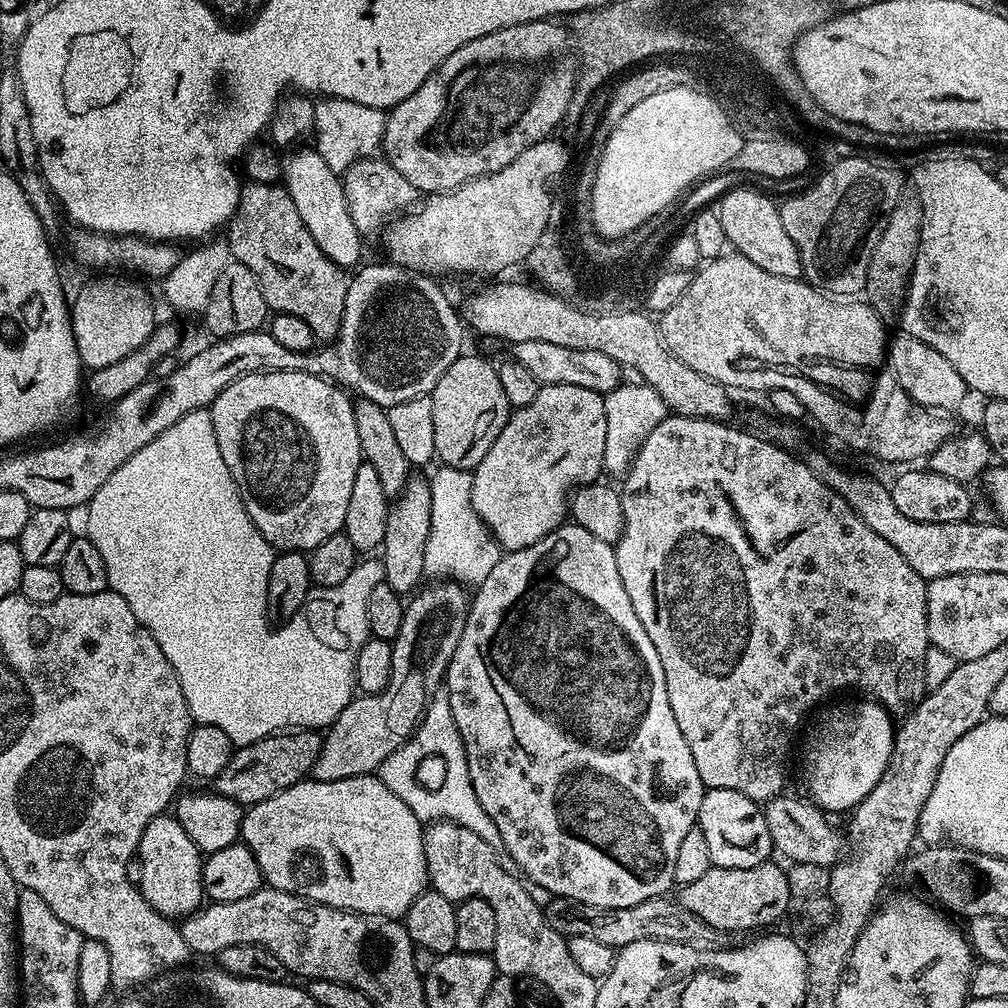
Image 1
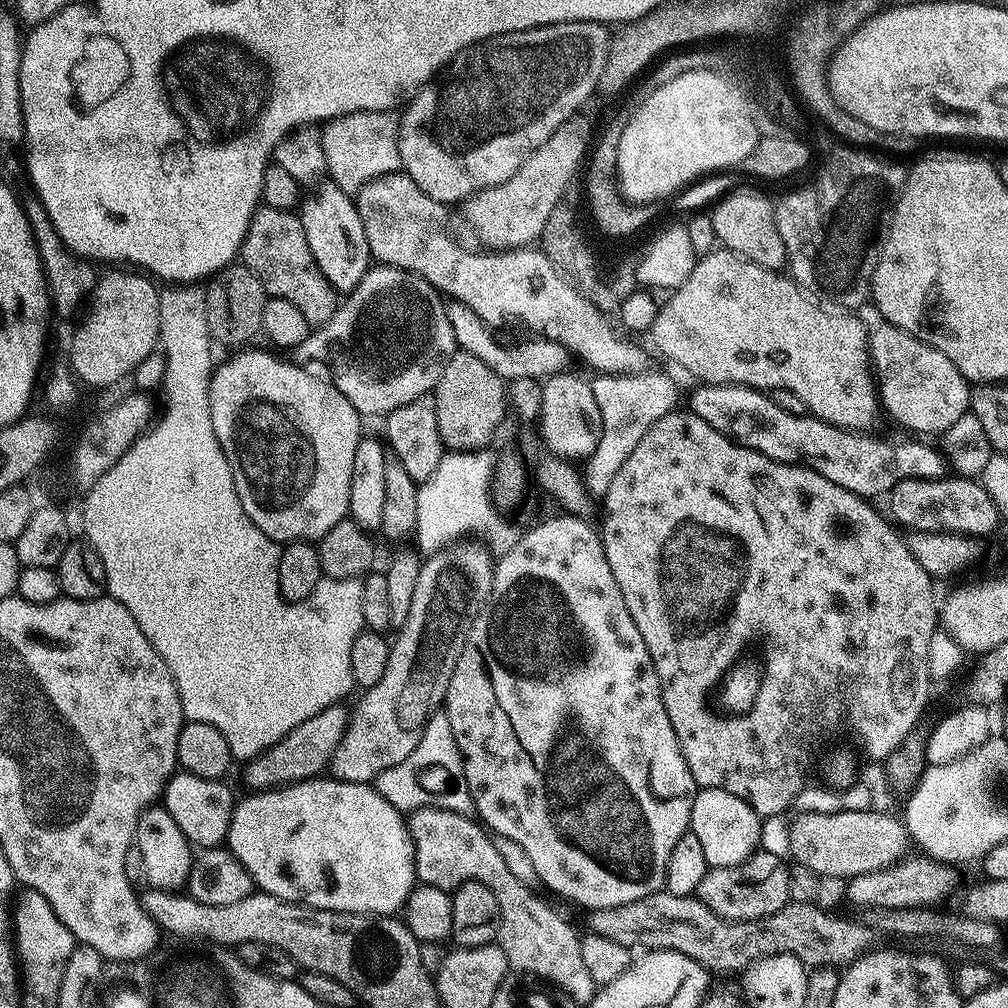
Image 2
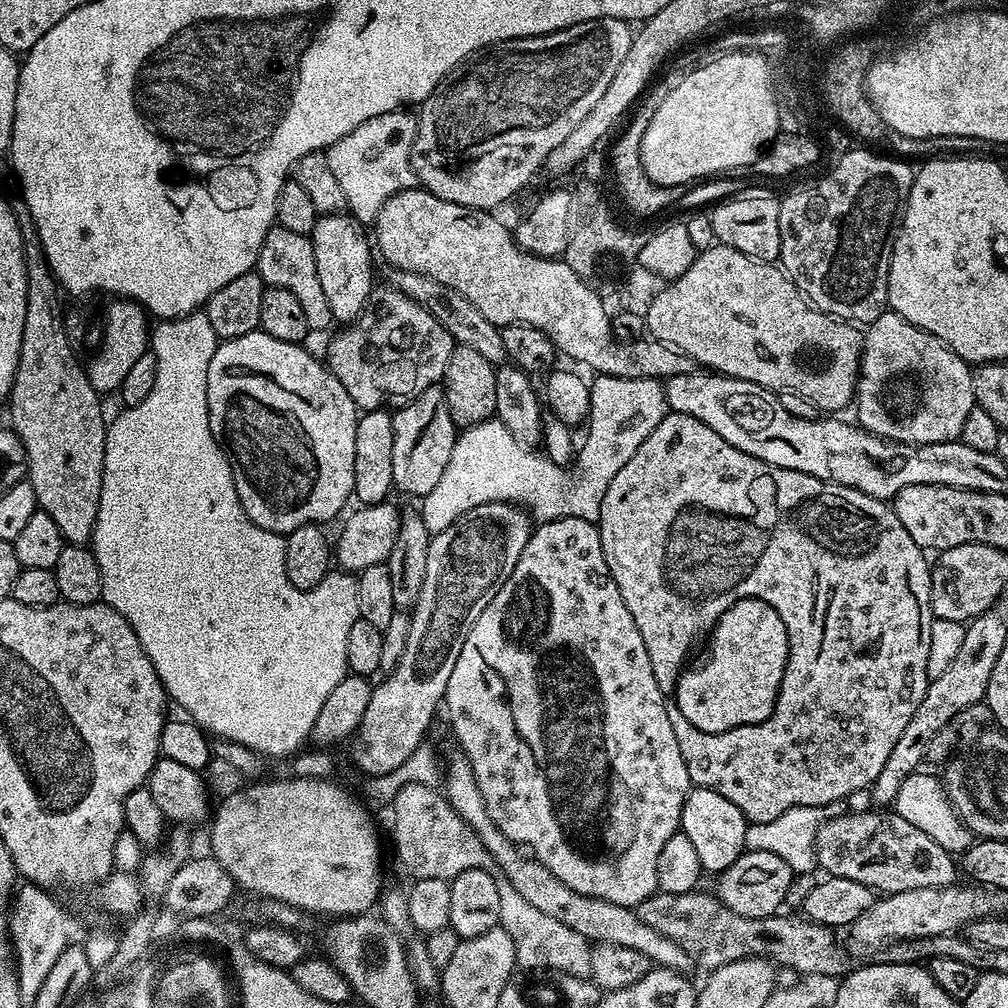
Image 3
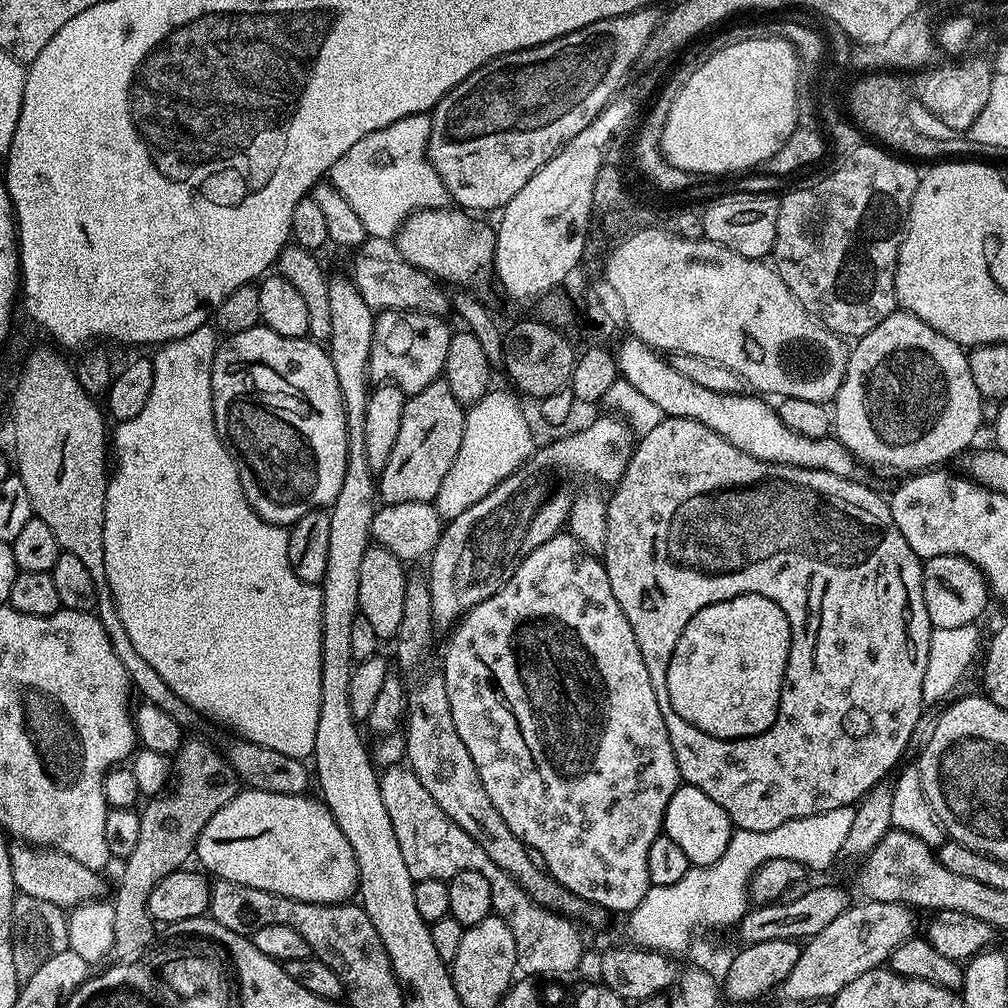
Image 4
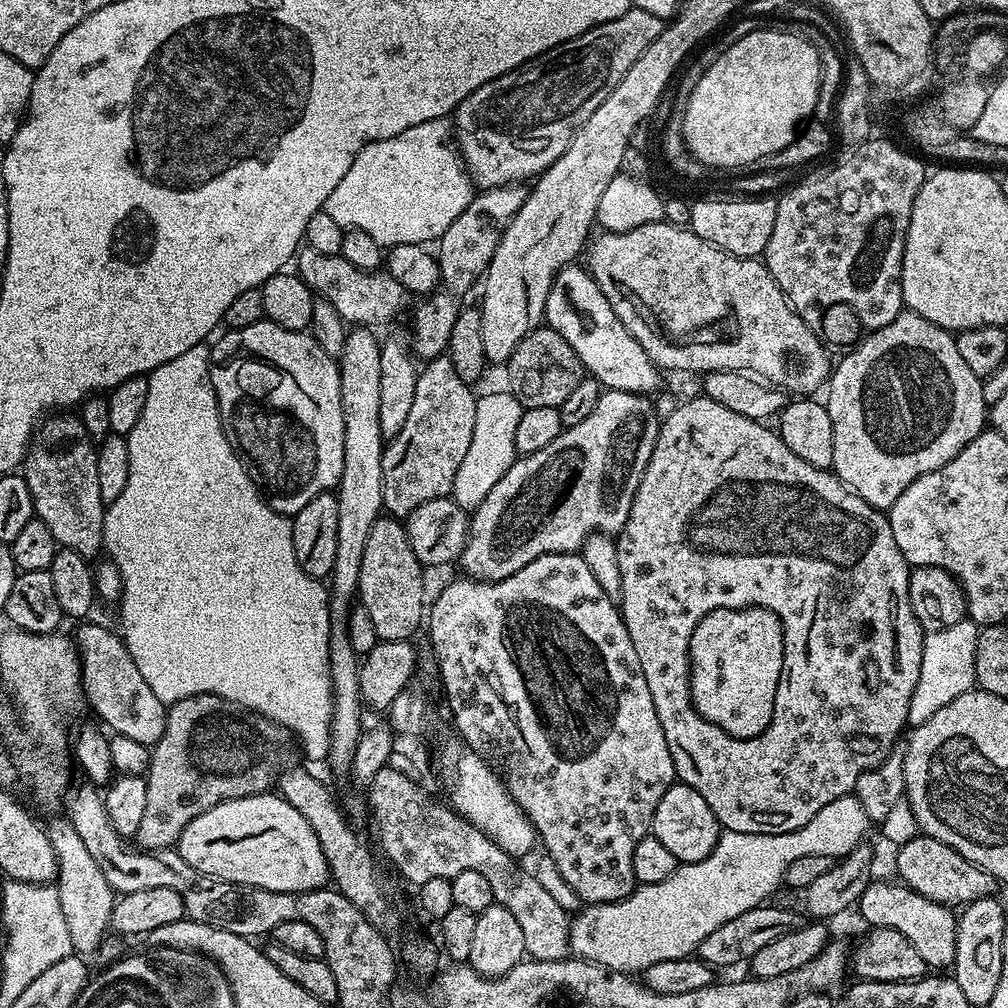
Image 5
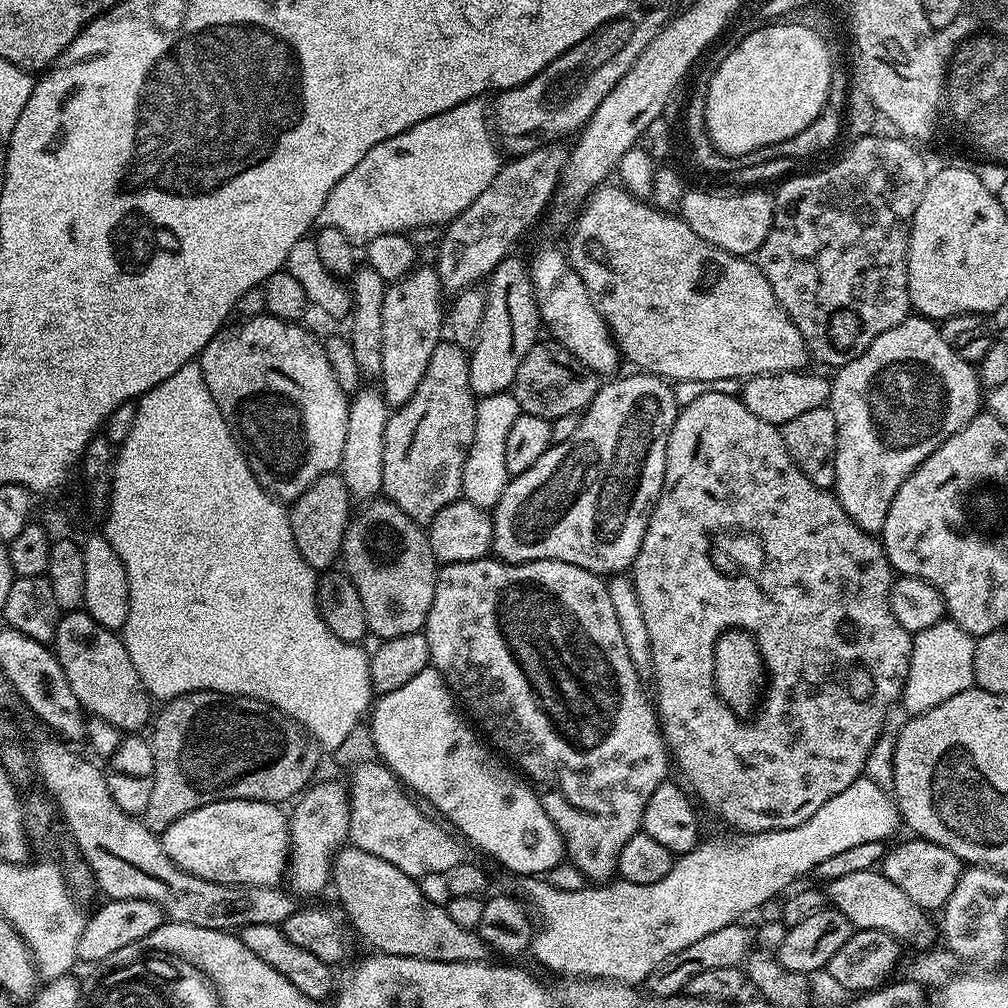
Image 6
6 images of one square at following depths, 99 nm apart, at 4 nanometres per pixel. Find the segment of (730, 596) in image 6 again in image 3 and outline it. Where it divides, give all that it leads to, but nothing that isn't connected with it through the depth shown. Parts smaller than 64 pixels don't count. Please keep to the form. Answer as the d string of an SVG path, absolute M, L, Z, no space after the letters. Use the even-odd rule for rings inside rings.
M669 411L668 415L662 418L662 422L658 422L658 426L654 426L654 430L650 434L650 438L646 438L646 442L642 442L642 446L638 446L638 450L634 450L634 458L630 458L630 462L626 462L626 466L622 466L622 470L618 470L618 474L614 474L614 482L610 482L610 486L606 486L606 494L602 498L602 510L600 511L600 519L598 521L598 527L600 529L600 537L602 538L602 554L606 558L606 566L610 570L610 574L614 578L614 582L618 582L618 594L622 594L622 602L626 602L626 610L630 610L630 618L634 618L634 626L638 626L638 634L642 634L642 642L646 642L646 654L650 654L650 666L654 670L654 678L658 682L658 686L666 694L675 693L676 683L679 682L679 676L686 667L686 661L688 659L688 651L696 644L696 639L700 635L711 633L716 623L719 621L720 616L727 608L734 606L740 599L761 599L762 602L769 603L770 606L778 612L782 622L785 623L786 630L788 631L789 638L789 654L788 661L785 664L785 672L782 674L781 686L777 692L776 704L773 707L773 712L756 725L738 726L736 729L726 730L724 733L704 733L702 730L695 728L694 724L689 721L682 714L681 710L674 702L666 703L666 715L670 717L670 726L674 726L674 738L678 738L678 750L682 750L682 762L686 762L686 770L690 774L693 785L697 788L709 788L714 790L718 794L722 794L722 798L727 798L728 801L734 802L734 806L738 806L738 810L742 810L742 814L751 823L757 824L758 822L774 822L774 818L778 818L778 814L786 814L786 810L790 810L794 806L826 806L827 804L840 804L844 802L847 796L852 796L855 792L860 792L871 786L874 781L878 778L878 774L882 774L882 766L886 766L886 758L890 758L890 750L894 750L894 745L898 742L898 737L902 735L902 730L906 730L906 726L910 723L910 718L914 718L914 710L918 710L918 705L921 704L922 698L926 694L928 689L928 671L926 670L926 658L930 654L930 626L934 619L932 615L932 603L930 602L930 582L932 581L932 569L930 567L930 560L927 560L925 549L919 548L914 542L914 538L910 538L910 534L906 534L906 526L902 526L902 522L898 522L896 517L896 511L891 508L885 501L875 500L873 496L867 496L862 494L858 490L853 488L847 488L846 486L838 486L837 484L831 484L825 480L818 482L812 482L812 476L810 474L802 474L798 470L794 470L794 474L790 474L790 470L782 469L781 472L776 472L776 466L774 470L770 470L770 464L762 466L762 461L758 458L754 458L750 454L746 454L742 450L738 450L734 446L730 446L730 442L726 442L726 438L722 438L718 434L714 434L714 430L710 430L710 426L706 426L702 422L698 422L698 418L690 418L686 414L681 412ZM730 476L752 476L754 482L760 478L766 478L766 490L768 494L764 492L764 496L770 496L770 498L764 498L764 500L772 500L772 482L776 482L778 490L782 494L786 494L786 486L790 488L792 484L798 484L800 486L800 494L796 496L796 502L802 500L802 498L808 498L814 494L814 504L790 504L792 502L792 488L788 490L790 494L790 500L782 500L780 504L730 504Z

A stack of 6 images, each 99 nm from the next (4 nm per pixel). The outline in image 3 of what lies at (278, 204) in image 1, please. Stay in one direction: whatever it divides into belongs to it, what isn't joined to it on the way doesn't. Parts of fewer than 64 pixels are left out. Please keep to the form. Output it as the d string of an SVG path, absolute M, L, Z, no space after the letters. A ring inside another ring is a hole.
M273 226L260 247L255 271L259 272L267 287L290 290L290 294L302 302L302 310L306 310L306 322L313 333L333 327L330 306L326 303L326 294L318 279L318 266L314 263L314 246L309 237L294 234L294 230Z

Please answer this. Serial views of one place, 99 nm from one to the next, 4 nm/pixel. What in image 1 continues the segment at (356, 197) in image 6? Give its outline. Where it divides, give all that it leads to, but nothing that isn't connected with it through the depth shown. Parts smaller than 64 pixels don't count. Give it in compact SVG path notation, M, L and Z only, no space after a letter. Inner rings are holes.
M326 96L315 101L314 110L314 147L322 154L326 166L342 174L354 162L375 157L384 142L384 127L387 115L374 106L362 106L362 102L350 102L337 96Z

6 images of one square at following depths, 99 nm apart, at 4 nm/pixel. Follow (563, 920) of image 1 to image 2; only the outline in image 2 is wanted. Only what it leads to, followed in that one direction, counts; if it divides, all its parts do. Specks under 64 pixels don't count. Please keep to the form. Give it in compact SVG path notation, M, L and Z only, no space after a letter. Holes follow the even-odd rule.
M663 891L646 894L646 898L638 898L638 902L626 902L626 906L593 908L587 915L589 918L586 928L587 931L598 934L602 938L622 942L622 946L626 946L630 950L674 950L678 954L686 954L686 958L694 958L694 962L698 962L712 974L716 974L716 972L740 974L756 961L778 954L790 954L802 961L809 969L833 967L840 970L853 964L859 956L864 955L873 947L873 929L867 928L859 919L843 920L842 917L831 916L826 909L818 907L815 903L795 904L789 902L784 905L782 910L757 920L727 920L714 914L714 910L710 910L710 906L703 904L699 896L695 894L679 896Z

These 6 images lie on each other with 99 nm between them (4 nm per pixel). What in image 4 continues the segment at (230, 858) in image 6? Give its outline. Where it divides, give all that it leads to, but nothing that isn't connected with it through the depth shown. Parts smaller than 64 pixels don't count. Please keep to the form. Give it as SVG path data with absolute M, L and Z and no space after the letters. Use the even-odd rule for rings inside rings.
M237 792L229 804L206 822L194 853L195 859L200 859L199 867L216 880L233 880L302 902L351 901L360 882L354 850L323 799L313 796Z

